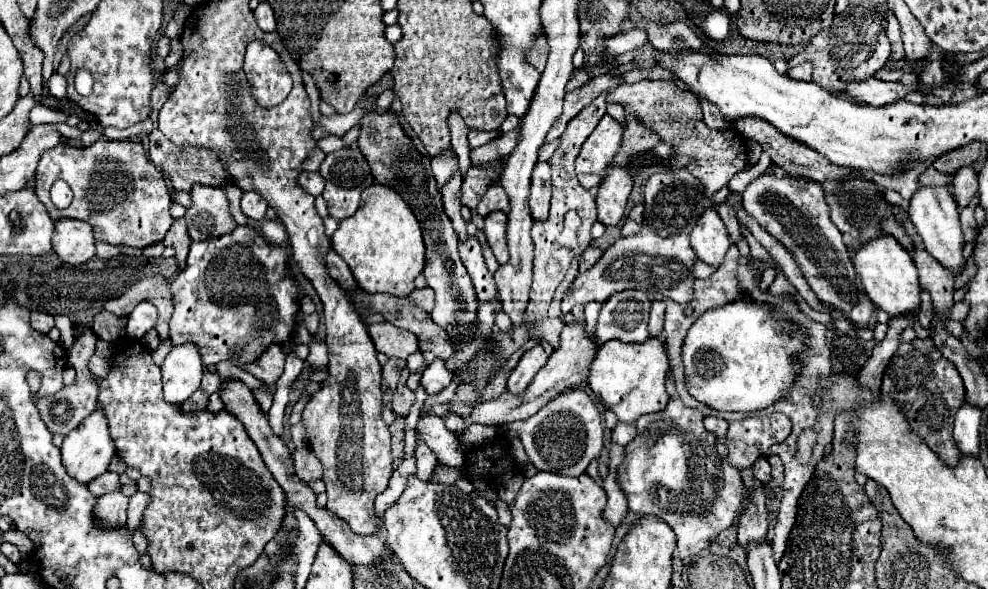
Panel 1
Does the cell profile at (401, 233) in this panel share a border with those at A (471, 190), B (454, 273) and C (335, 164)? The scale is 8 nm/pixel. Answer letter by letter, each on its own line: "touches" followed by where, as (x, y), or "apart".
A: apart
B: touches (414, 217)
C: touches (360, 201)

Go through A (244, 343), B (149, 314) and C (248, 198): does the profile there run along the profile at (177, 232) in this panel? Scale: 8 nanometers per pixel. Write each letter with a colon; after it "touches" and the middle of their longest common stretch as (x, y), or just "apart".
A: touches (186, 256)
B: apart
C: apart

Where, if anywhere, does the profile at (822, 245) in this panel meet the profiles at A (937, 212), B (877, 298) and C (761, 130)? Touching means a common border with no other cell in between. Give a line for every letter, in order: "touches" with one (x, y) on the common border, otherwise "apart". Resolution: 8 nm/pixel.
A: apart
B: touches (863, 288)
C: touches (791, 175)

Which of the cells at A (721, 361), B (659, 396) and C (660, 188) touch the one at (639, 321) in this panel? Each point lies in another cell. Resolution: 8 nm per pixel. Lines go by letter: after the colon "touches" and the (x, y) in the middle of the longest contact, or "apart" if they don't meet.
A: apart
B: touches (623, 341)
C: touches (629, 289)

